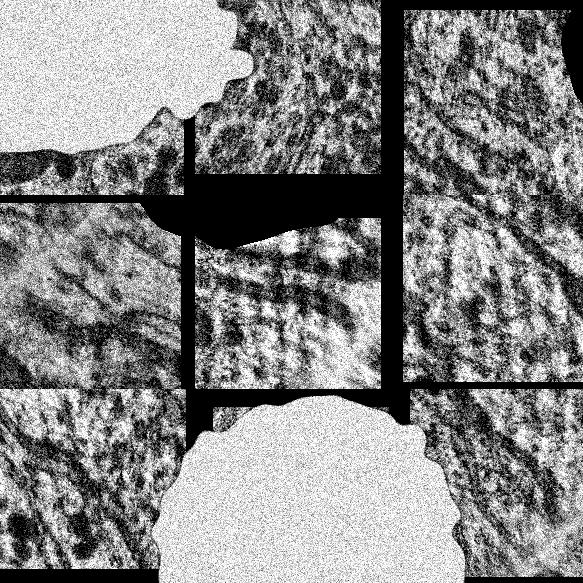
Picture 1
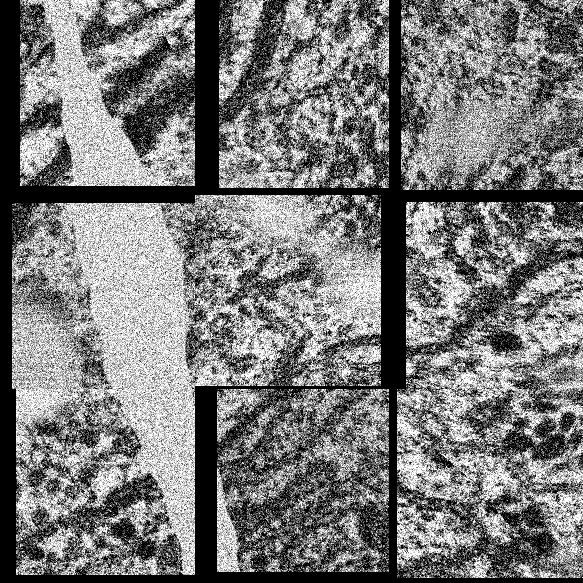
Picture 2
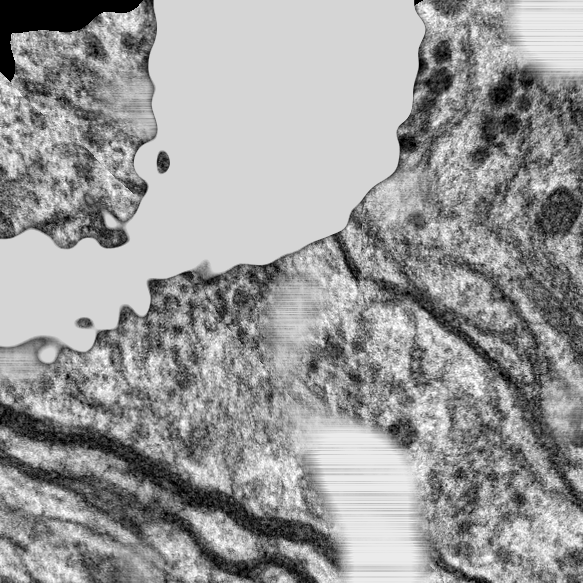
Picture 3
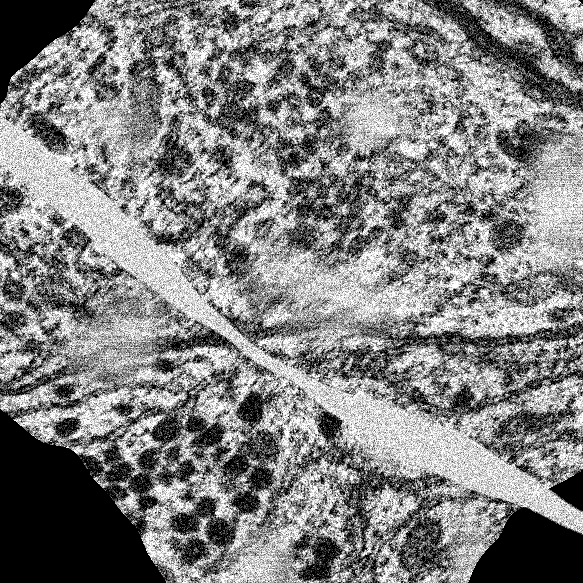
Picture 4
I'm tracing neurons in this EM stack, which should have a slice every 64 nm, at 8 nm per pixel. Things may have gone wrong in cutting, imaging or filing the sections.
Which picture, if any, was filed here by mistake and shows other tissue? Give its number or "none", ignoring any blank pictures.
none

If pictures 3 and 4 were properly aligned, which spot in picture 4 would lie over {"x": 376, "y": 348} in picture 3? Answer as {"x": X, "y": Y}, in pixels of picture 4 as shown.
{"x": 423, "y": 273}

